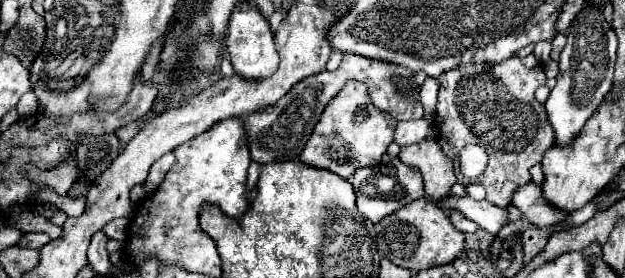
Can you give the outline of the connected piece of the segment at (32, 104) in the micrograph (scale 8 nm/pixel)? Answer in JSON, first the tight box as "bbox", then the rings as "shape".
{"bbox":[17,92,37,118],"shape":[[[33,92],[23,94],[23,98],[21,98],[19,104],[17,104],[17,114],[19,114],[19,118],[31,116],[31,114],[35,114],[35,112],[37,112],[37,100],[35,100],[35,94],[33,94]]]}

